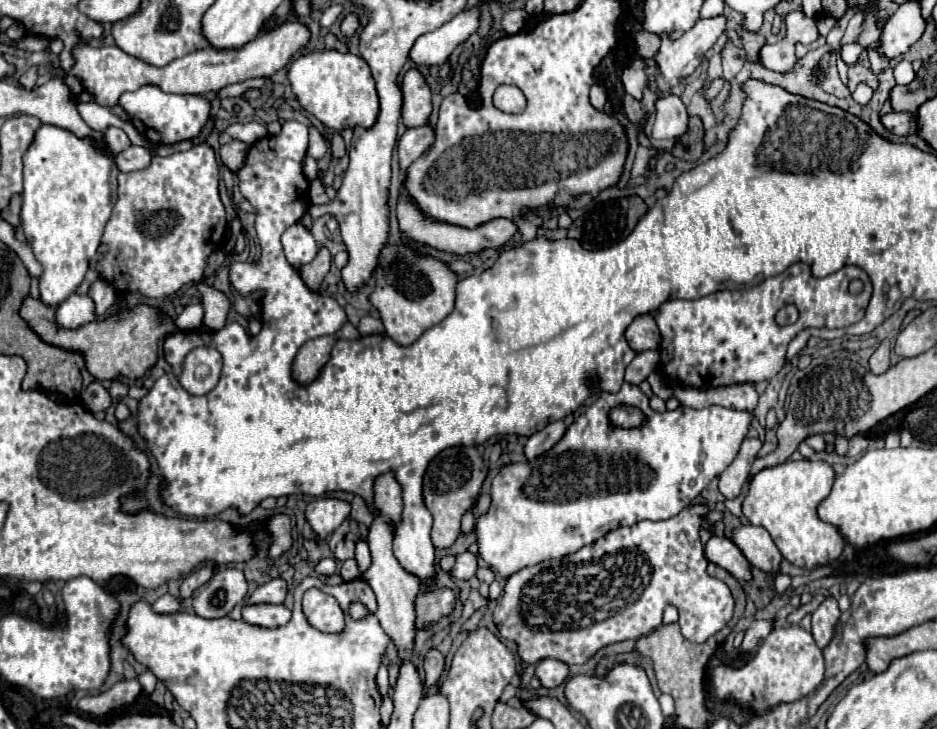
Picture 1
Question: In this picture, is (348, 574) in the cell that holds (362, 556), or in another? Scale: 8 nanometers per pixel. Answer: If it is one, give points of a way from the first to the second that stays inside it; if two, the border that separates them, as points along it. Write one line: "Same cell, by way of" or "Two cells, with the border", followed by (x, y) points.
Two cells, with the border (354, 558), (357, 562), (357, 567), (359, 568), (359, 571), (362, 574)

